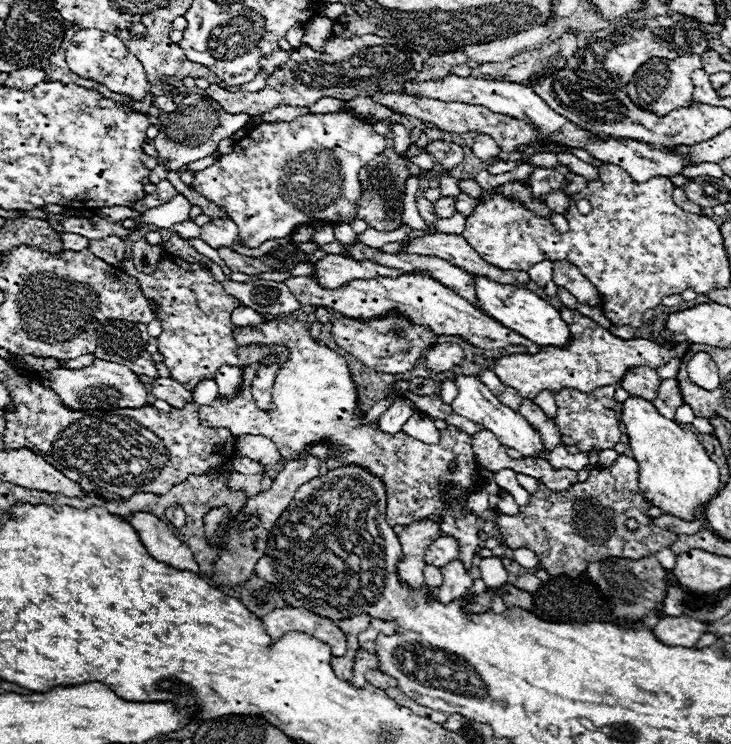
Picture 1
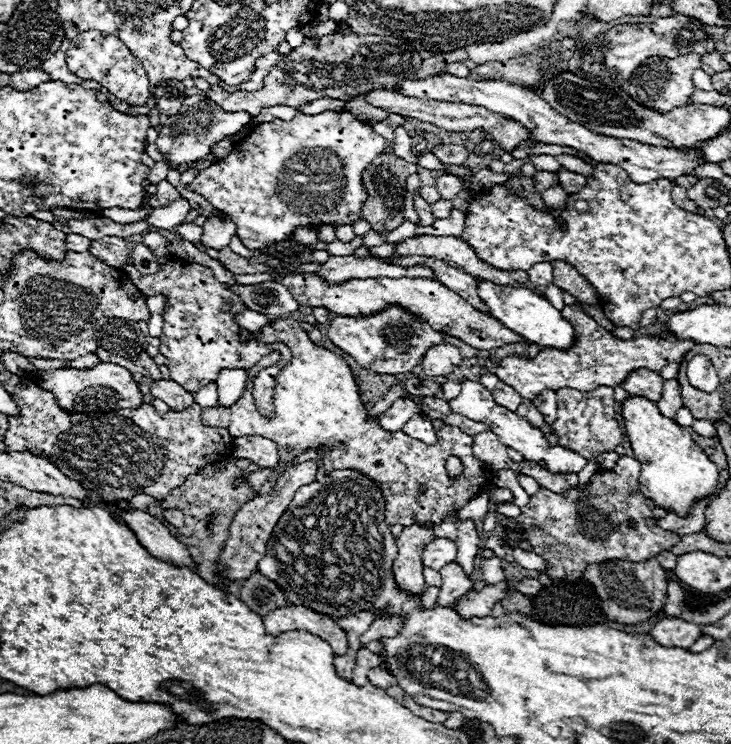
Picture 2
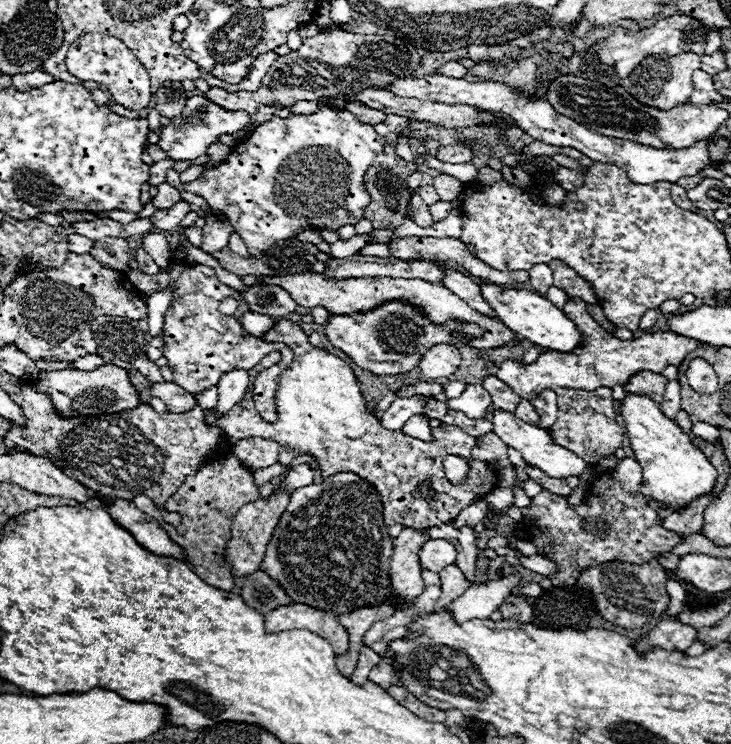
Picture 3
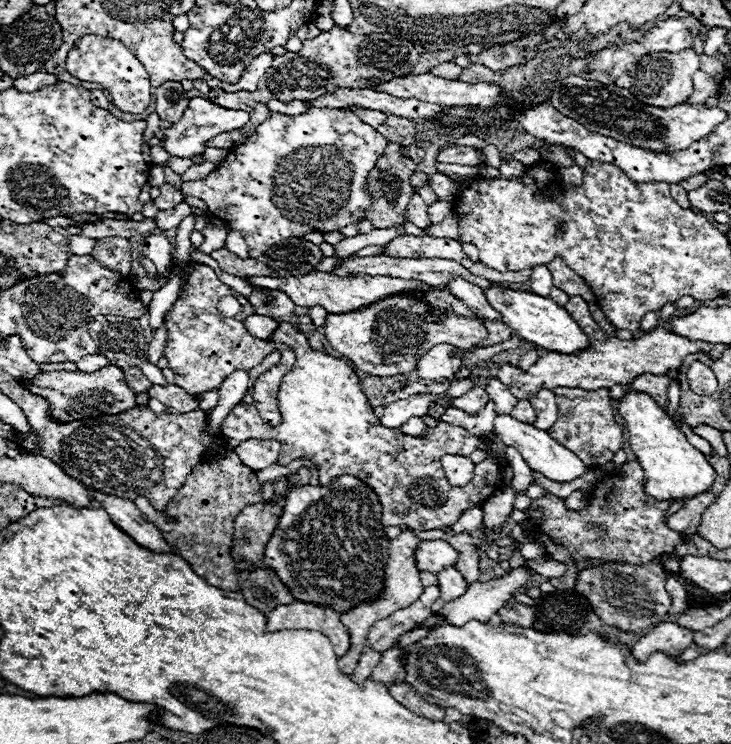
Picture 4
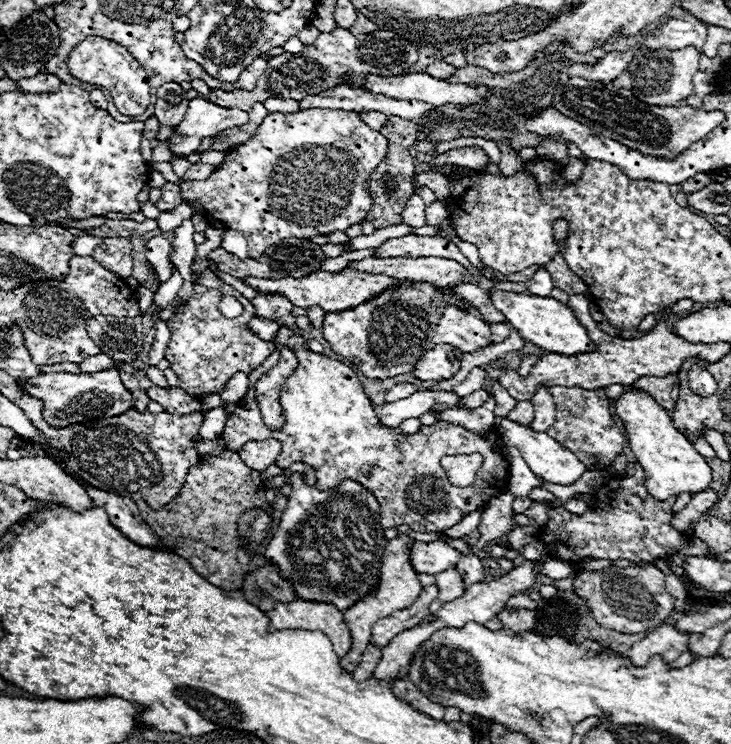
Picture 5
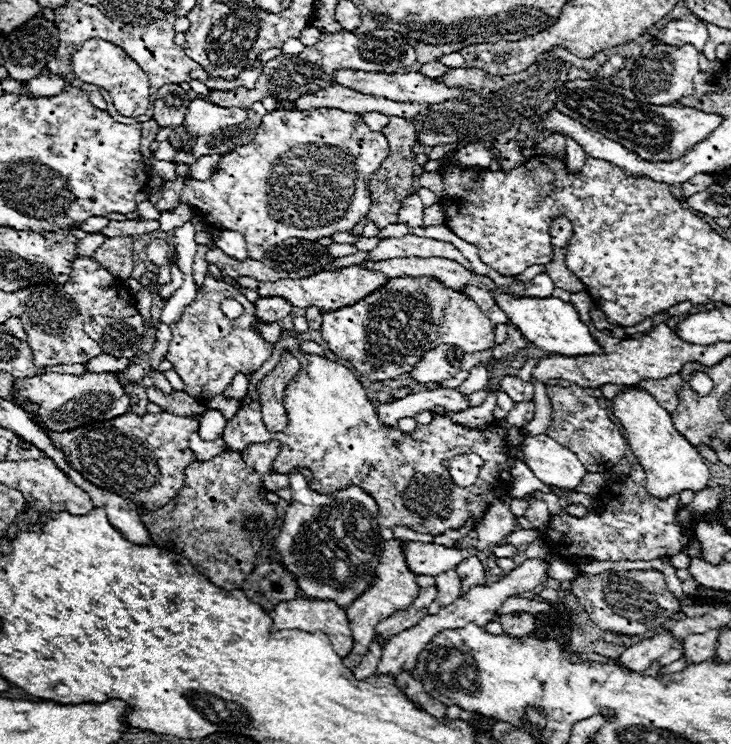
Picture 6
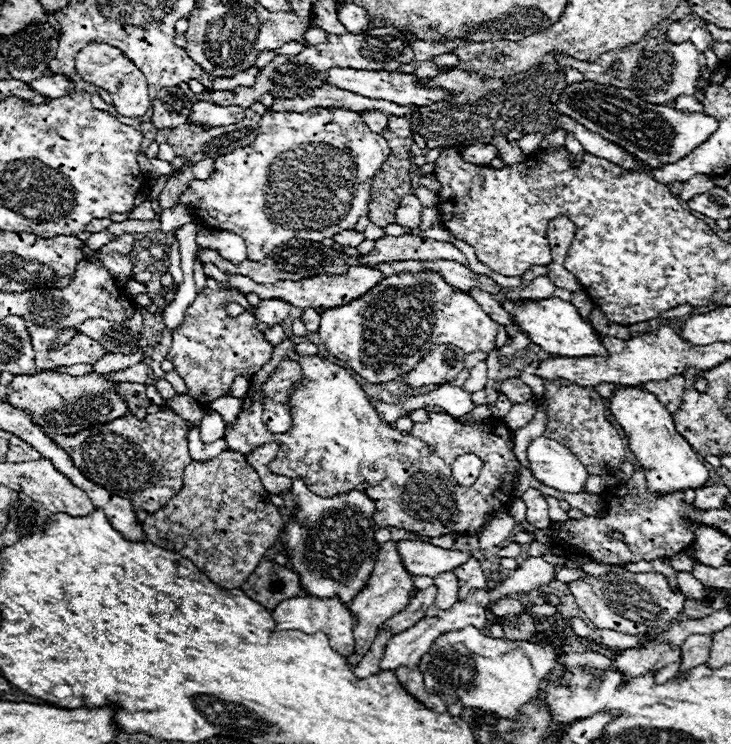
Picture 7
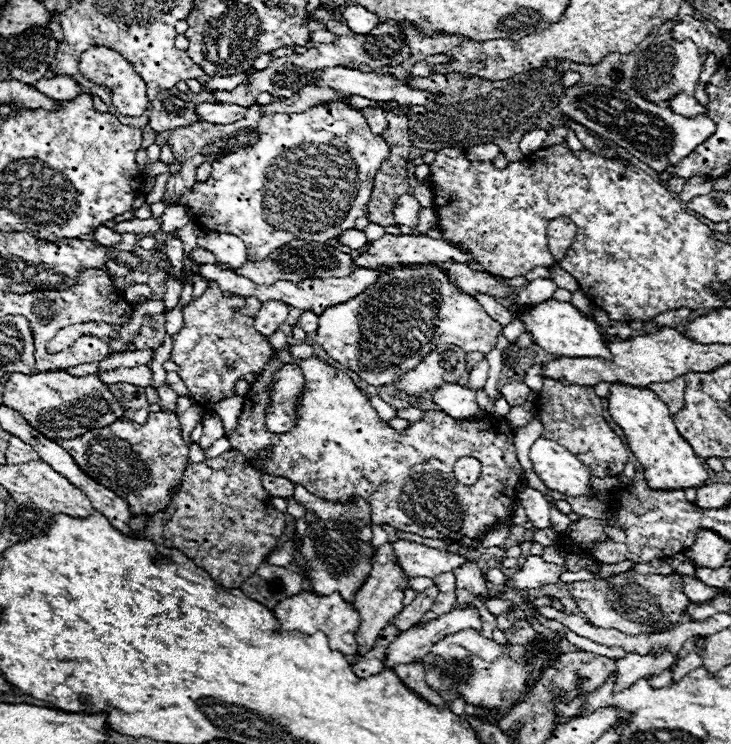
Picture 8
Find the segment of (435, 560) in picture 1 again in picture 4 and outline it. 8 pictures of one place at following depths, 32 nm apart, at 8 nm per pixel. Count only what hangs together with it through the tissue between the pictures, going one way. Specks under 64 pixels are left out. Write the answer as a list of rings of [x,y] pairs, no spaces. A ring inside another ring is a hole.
[[[426,540],[416,550],[416,566],[420,572],[438,574],[440,570],[454,566],[458,552],[446,540]]]

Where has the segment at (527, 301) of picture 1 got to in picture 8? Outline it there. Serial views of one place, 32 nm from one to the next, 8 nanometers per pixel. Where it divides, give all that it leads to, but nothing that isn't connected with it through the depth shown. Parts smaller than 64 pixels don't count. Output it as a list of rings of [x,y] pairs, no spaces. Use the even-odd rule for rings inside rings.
[[[550,298],[544,304],[540,302],[538,306],[532,306],[528,312],[520,314],[520,320],[526,326],[526,332],[532,334],[532,340],[554,356],[574,356],[574,358],[600,356],[608,360],[612,358],[610,350],[604,346],[606,336],[598,330],[596,322],[588,316],[582,316],[580,310],[572,306],[570,302],[560,302],[560,300]]]

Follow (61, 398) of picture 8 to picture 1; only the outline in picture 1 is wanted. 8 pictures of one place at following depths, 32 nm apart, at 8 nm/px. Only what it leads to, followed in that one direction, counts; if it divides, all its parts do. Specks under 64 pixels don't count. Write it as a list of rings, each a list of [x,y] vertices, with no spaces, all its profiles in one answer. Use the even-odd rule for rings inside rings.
[[[94,360],[94,364],[80,370],[56,368],[52,372],[42,372],[40,380],[44,386],[52,388],[68,408],[72,410],[112,410],[112,408],[140,408],[148,402],[148,392],[140,378],[118,362]]]

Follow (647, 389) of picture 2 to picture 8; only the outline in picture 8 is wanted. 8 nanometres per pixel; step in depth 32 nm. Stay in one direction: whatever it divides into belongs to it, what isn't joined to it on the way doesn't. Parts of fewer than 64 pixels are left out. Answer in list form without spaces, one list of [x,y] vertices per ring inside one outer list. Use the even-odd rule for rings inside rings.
[[[674,378],[672,382],[652,384],[648,386],[664,404],[668,404],[668,410],[676,414],[684,406],[684,378]]]

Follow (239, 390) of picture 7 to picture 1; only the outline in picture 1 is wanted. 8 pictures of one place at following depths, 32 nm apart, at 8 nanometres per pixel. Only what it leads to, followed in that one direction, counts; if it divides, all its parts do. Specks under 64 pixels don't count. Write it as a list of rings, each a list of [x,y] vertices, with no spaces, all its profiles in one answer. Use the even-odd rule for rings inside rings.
[[[220,366],[220,370],[216,372],[214,380],[218,384],[220,396],[234,398],[234,394],[238,392],[238,388],[242,384],[242,372],[236,366]]]

